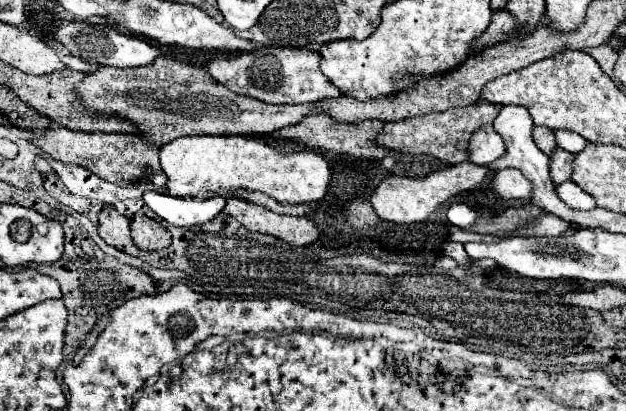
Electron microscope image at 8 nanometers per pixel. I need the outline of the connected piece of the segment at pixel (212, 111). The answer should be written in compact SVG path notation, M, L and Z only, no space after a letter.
M160 56L146 68L94 68L76 84L78 100L88 110L106 116L120 116L138 128L138 136L152 146L164 146L180 136L192 134L242 134L264 136L300 122L314 104L274 106L250 96L240 96L220 86L204 66Z

